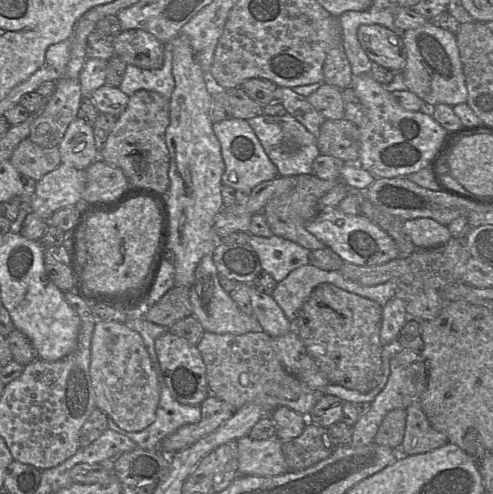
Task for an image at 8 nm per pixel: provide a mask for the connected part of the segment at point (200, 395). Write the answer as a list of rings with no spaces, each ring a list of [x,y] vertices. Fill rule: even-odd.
[[[167,330],[156,339],[155,352],[164,383],[172,397],[183,405],[200,406],[210,395],[210,390],[206,378],[206,367],[197,346]]]

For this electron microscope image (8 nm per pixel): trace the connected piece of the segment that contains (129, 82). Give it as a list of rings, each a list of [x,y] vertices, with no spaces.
[[[165,47],[164,61],[160,69],[143,70],[133,65],[127,65],[118,88],[128,97],[139,90],[148,90],[157,92],[170,100],[175,87],[172,67],[172,51]]]

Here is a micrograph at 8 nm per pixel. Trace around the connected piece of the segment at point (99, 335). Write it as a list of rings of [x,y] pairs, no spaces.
[[[98,321],[91,340],[90,377],[96,407],[107,414],[120,428],[129,432],[138,432],[155,421],[160,399],[159,379],[139,333],[127,328],[124,323]]]

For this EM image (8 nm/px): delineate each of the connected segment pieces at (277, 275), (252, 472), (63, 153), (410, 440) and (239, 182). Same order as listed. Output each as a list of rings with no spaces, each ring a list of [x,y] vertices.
[[[250,235],[248,244],[256,252],[262,270],[278,283],[293,270],[309,264],[310,250],[282,237]]]
[[[244,436],[236,440],[239,461],[239,476],[277,476],[287,473],[282,442],[277,437],[254,440]]]
[[[76,118],[58,145],[61,162],[79,170],[86,170],[99,157],[92,126]]]
[[[417,399],[406,408],[406,411],[404,438],[399,449],[396,449],[399,455],[422,454],[449,443],[444,433],[432,427]]]
[[[230,119],[212,124],[220,146],[225,164],[222,175],[222,184],[234,190],[252,190],[258,184],[270,181],[278,177],[278,170],[265,153],[259,139],[246,120]]]

